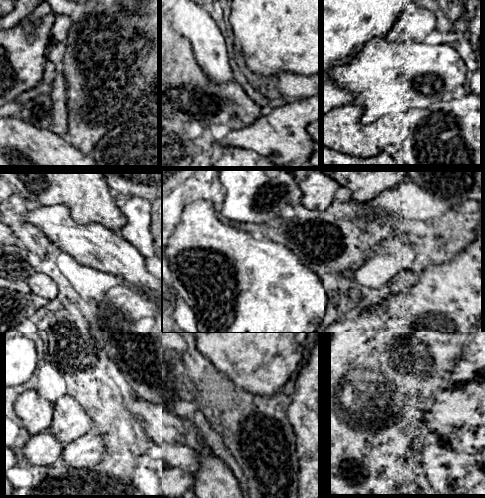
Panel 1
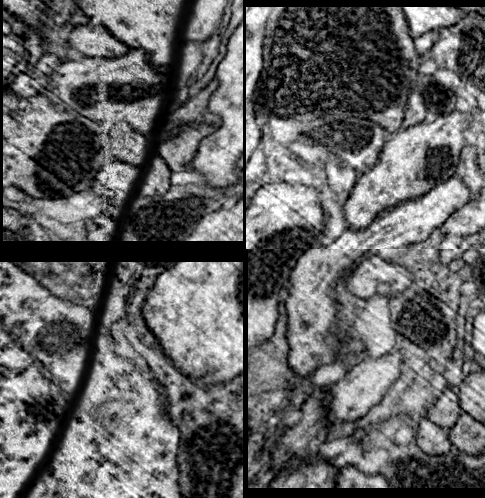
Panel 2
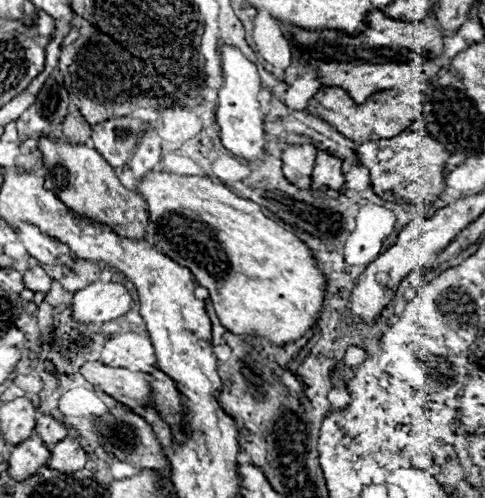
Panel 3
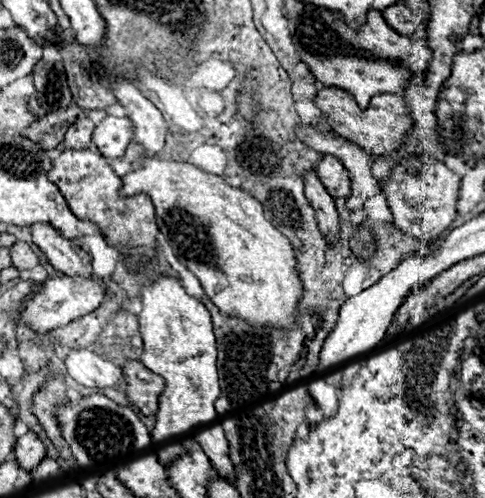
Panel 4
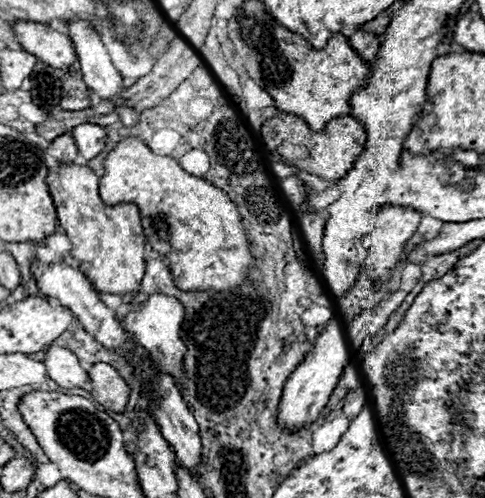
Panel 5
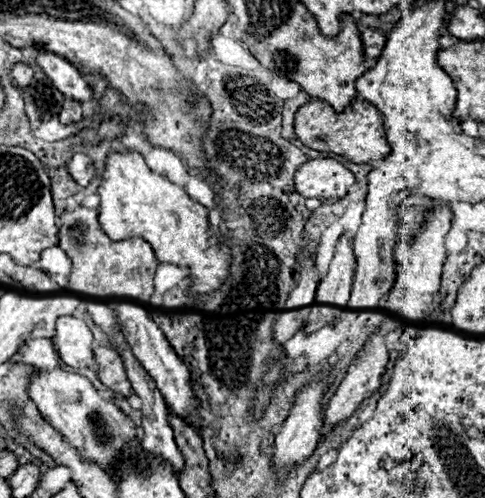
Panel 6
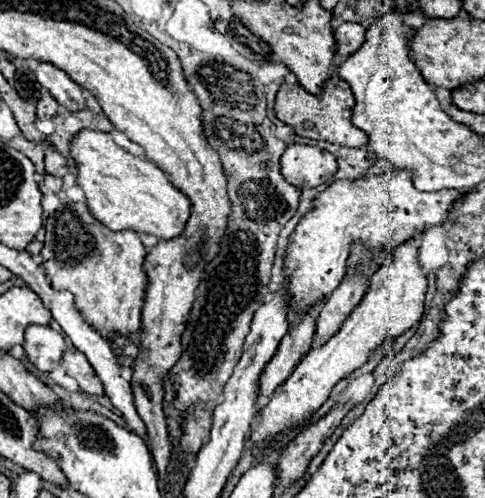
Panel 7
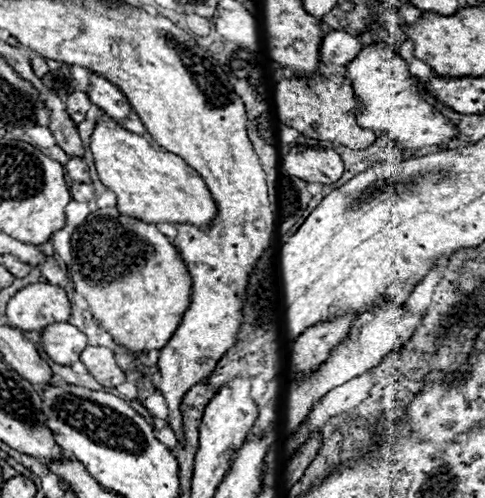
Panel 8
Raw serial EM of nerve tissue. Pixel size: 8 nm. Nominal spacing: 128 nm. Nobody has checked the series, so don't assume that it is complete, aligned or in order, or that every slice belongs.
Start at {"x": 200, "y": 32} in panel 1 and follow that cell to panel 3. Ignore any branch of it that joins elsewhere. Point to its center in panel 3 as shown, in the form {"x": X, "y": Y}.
{"x": 241, "y": 120}

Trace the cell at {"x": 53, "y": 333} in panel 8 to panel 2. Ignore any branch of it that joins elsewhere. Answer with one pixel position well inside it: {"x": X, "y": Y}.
{"x": 350, "y": 400}

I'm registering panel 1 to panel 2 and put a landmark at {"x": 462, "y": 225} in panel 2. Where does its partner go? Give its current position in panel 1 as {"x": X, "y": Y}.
{"x": 20, "y": 245}

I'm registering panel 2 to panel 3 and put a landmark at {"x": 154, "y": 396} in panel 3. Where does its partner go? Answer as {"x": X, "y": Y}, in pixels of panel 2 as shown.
{"x": 351, "y": 388}

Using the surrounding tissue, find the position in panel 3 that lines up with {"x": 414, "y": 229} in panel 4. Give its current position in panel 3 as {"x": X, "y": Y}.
{"x": 413, "y": 205}

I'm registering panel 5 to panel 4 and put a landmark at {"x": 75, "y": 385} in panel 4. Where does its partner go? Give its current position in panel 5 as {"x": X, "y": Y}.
{"x": 57, "y": 394}

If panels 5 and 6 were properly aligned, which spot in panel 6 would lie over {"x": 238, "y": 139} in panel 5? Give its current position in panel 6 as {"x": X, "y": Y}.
{"x": 240, "y": 157}

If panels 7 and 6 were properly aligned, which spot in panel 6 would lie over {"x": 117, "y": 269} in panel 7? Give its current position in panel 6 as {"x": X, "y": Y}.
{"x": 132, "y": 286}

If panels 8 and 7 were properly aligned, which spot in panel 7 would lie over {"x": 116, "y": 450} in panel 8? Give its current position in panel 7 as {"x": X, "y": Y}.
{"x": 86, "y": 451}

